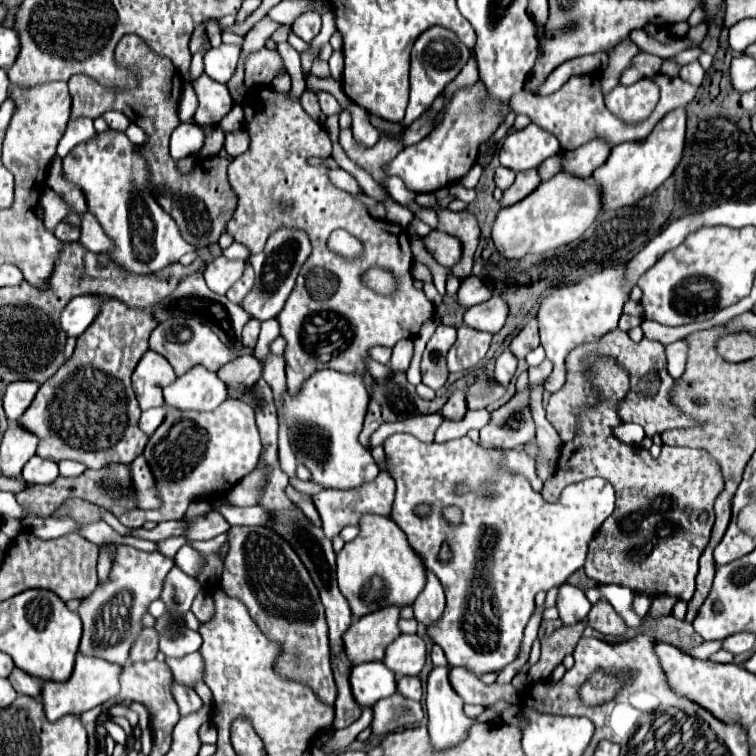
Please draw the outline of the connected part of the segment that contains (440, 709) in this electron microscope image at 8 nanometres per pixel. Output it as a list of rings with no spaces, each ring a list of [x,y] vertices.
[[[433,668],[433,672],[429,674],[429,680],[427,680],[425,706],[427,706],[427,730],[431,736],[433,752],[443,752],[443,750],[455,748],[457,744],[461,744],[461,740],[465,740],[465,736],[469,734],[469,728],[473,728],[473,724],[477,724],[477,720],[469,718],[463,712],[463,702],[451,688],[447,672],[449,672],[449,668]]]

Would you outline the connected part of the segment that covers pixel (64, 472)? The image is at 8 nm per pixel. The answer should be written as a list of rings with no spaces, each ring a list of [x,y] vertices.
[[[61,460],[59,462],[61,476],[81,476],[85,470],[87,470],[87,466],[81,462],[73,462],[73,460]]]

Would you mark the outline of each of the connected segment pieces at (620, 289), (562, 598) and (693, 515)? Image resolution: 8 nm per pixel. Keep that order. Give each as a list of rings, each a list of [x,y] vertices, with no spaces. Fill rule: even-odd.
[[[615,264],[613,268],[605,268],[593,276],[587,276],[579,284],[553,288],[541,302],[539,308],[539,334],[541,346],[547,352],[547,358],[553,362],[553,372],[545,382],[545,390],[557,392],[565,384],[565,356],[583,342],[593,342],[617,328],[617,322],[623,314],[623,306],[629,300],[635,282],[627,280],[627,264]]]
[[[563,584],[557,594],[557,610],[559,610],[561,622],[569,626],[569,624],[581,622],[589,614],[591,602],[585,598],[585,594],[577,586]]]
[[[589,356],[585,362],[585,374],[595,386],[599,402],[577,414],[575,438],[563,444],[557,472],[545,480],[541,496],[555,502],[569,484],[591,476],[609,480],[617,494],[617,520],[607,520],[591,540],[585,574],[597,584],[619,584],[649,596],[677,594],[681,600],[689,600],[695,592],[697,562],[715,522],[715,500],[725,486],[721,468],[707,452],[667,445],[653,462],[647,450],[615,438],[613,428],[621,426],[617,408],[629,392],[629,372],[609,356]],[[703,510],[709,512],[709,520],[699,524],[697,518]]]

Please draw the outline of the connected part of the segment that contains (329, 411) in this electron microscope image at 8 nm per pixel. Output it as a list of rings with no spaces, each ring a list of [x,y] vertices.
[[[325,368],[325,370],[315,372],[301,386],[297,396],[285,394],[285,414],[283,416],[289,426],[289,438],[291,438],[295,456],[301,464],[305,464],[311,470],[313,482],[323,484],[325,488],[339,488],[339,490],[357,488],[363,482],[371,482],[379,474],[379,468],[377,468],[371,452],[365,450],[357,440],[361,426],[363,426],[363,416],[367,412],[367,404],[369,404],[369,394],[365,390],[365,384],[361,384],[361,382],[363,380],[357,374],[343,374],[343,372]]]

